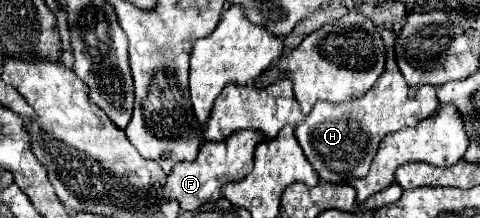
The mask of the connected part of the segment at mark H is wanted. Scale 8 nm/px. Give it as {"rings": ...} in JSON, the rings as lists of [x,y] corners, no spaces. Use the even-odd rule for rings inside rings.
{"rings":[[[382,30],[382,40],[386,44],[386,68],[376,80],[374,88],[358,100],[346,104],[318,102],[312,112],[304,118],[300,126],[294,128],[294,136],[304,150],[304,156],[318,172],[322,182],[346,182],[350,178],[364,178],[370,170],[370,162],[376,154],[380,140],[396,130],[416,126],[424,118],[432,116],[438,108],[436,90],[426,86],[410,100],[406,98],[406,80],[394,64],[394,32]]]}

